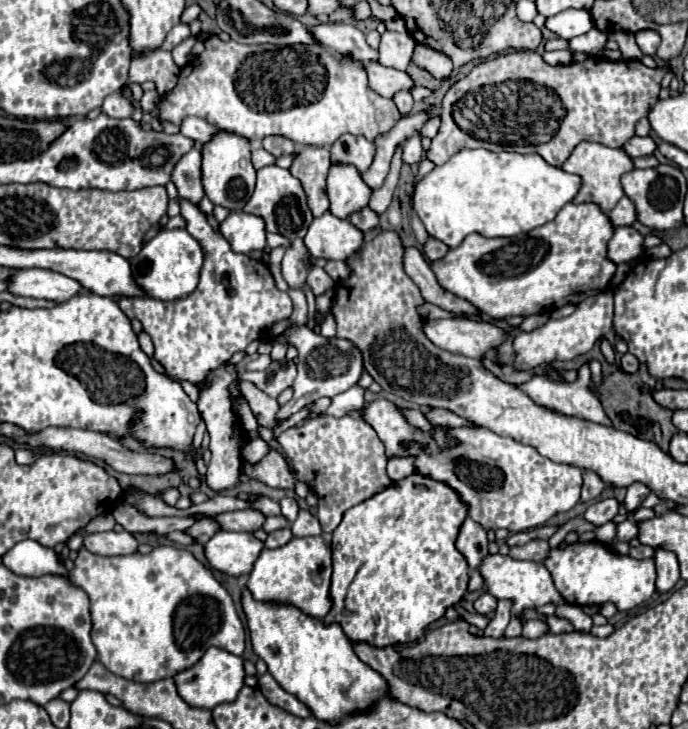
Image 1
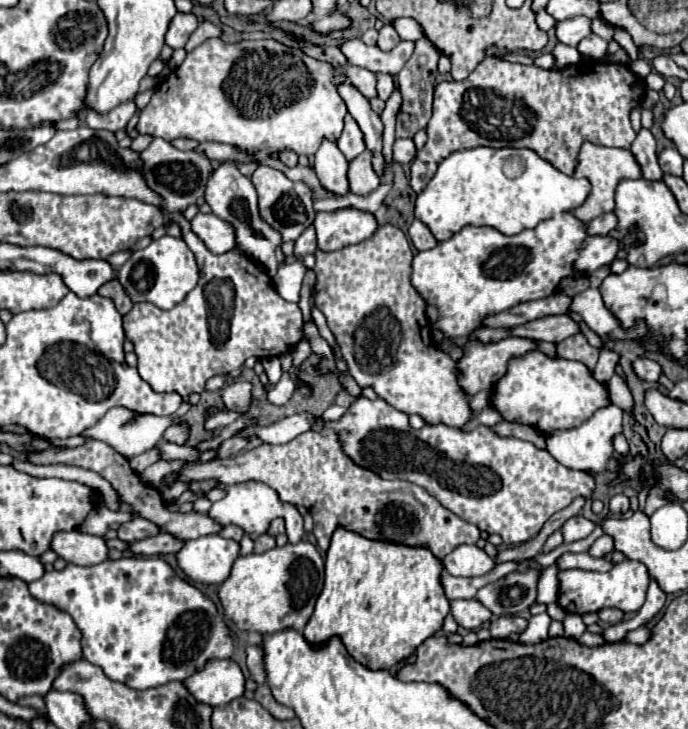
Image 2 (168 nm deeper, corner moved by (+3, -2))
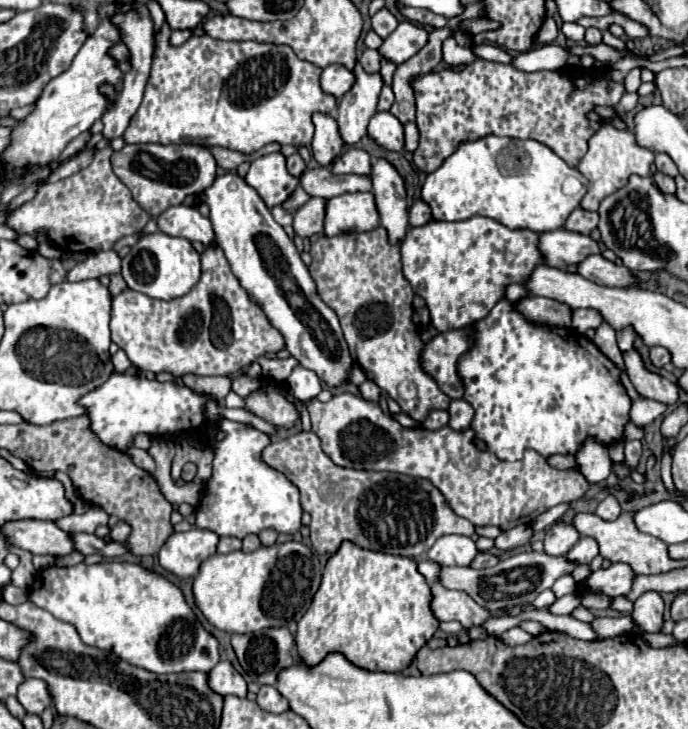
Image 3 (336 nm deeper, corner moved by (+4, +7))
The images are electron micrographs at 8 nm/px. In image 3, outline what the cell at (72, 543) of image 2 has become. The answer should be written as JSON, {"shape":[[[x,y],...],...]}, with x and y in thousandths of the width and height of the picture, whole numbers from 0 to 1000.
{"shape":[[[20,715],[3,728],[15,745],[47,761],[99,761],[108,759],[108,739],[102,731],[81,723],[78,715]]]}

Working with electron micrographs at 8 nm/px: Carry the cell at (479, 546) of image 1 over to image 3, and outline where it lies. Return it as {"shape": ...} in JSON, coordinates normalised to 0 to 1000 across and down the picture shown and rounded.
{"shape":[[[433,591],[410,605],[395,605],[378,627],[433,668],[439,695],[453,706],[451,737],[459,759],[483,761],[500,739],[509,739],[529,753],[610,767],[634,739],[657,731],[686,737],[692,728],[680,712],[666,709],[654,698],[625,660],[581,649],[494,641],[468,619],[456,591]]]}

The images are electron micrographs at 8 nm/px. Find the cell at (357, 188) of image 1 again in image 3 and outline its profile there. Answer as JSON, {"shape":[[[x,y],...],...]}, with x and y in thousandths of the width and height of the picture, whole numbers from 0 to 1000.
{"shape":[[[459,155],[453,166],[459,174],[453,191],[453,213],[468,229],[477,229],[494,213],[500,199],[491,182],[491,171],[483,158],[471,158],[471,155]]]}

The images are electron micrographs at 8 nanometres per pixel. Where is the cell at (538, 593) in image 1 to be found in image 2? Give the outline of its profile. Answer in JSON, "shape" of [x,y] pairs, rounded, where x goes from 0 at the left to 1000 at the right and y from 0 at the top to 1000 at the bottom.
{"shape":[[[664,749],[641,771],[644,782],[658,790],[702,790],[719,779],[717,765],[693,749]]]}

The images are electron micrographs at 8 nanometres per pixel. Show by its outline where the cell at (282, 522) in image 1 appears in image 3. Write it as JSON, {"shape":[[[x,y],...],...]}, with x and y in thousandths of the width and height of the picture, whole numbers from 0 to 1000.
{"shape":[[[320,737],[317,759],[334,759],[334,756],[346,756],[346,753],[352,753],[352,739],[346,739],[346,737]]]}

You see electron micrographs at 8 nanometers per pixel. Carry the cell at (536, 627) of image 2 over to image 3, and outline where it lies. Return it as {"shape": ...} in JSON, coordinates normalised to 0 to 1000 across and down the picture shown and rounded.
{"shape":[[[744,860],[744,863],[738,863],[727,877],[735,879],[735,885],[759,885],[759,882],[770,879],[773,874],[776,874],[776,871],[765,868],[762,863],[756,863],[756,860]]]}

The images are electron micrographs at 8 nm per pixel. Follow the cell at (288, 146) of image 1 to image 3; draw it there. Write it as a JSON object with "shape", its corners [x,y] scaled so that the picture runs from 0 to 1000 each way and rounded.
{"shape":[[[433,210],[416,215],[416,224],[419,224],[419,235],[424,240],[430,240],[430,243],[436,243],[436,237],[445,232],[445,226],[442,226],[442,221],[439,221],[439,215]]]}

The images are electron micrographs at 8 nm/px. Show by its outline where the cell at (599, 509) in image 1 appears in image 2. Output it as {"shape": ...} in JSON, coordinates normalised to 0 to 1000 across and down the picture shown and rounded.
{"shape":[[[833,708],[827,711],[818,724],[815,724],[815,733],[818,733],[818,743],[827,746],[827,743],[836,743],[836,741],[847,741],[853,738],[859,730],[862,730],[865,719],[856,716],[853,711],[847,708]]]}

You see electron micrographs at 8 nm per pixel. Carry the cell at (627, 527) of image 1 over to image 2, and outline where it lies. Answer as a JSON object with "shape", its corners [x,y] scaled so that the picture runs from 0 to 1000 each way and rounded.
{"shape":[[[871,735],[862,743],[862,749],[856,752],[856,760],[865,763],[865,765],[879,765],[888,757],[891,757],[891,741],[888,741],[888,735]]]}

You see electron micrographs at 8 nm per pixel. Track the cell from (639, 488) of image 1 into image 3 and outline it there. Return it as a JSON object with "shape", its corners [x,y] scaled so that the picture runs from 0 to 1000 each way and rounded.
{"shape":[[[881,679],[878,682],[878,687],[869,693],[869,698],[866,698],[866,706],[872,706],[875,712],[895,712],[898,706],[901,706],[901,687],[898,687],[898,682],[895,679]]]}

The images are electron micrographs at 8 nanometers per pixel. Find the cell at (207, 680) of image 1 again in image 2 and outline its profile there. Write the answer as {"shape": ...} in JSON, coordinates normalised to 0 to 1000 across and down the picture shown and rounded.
{"shape":[[[339,905],[307,908],[298,919],[269,933],[278,952],[304,968],[324,968],[353,955],[356,933]]]}

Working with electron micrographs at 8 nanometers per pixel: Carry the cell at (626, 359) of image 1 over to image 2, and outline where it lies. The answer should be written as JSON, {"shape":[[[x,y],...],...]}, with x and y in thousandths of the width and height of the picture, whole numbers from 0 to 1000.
{"shape":[[[926,491],[920,497],[920,508],[929,513],[929,519],[940,524],[955,524],[961,516],[961,502],[946,491]]]}

